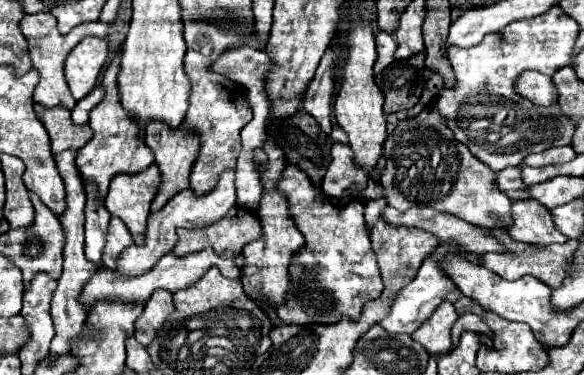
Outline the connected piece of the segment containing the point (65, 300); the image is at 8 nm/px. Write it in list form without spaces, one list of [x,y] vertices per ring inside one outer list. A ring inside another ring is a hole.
[[[62,151],[62,153],[54,155],[54,159],[56,159],[56,165],[58,165],[58,171],[60,171],[62,179],[64,179],[64,187],[66,187],[66,209],[64,209],[64,213],[60,213],[60,223],[62,223],[64,233],[66,233],[66,245],[64,245],[64,273],[58,279],[58,289],[52,295],[52,319],[54,319],[54,329],[56,329],[56,335],[54,335],[52,345],[50,345],[50,357],[52,359],[56,359],[60,355],[66,355],[70,351],[70,339],[82,331],[82,327],[84,327],[82,323],[86,321],[86,311],[78,303],[78,295],[80,295],[84,283],[90,279],[90,275],[96,269],[102,267],[102,265],[90,263],[84,257],[84,219],[86,219],[84,217],[84,205],[86,205],[86,193],[84,193],[84,185],[82,185],[82,179],[78,175],[78,169],[74,165],[76,151]]]

